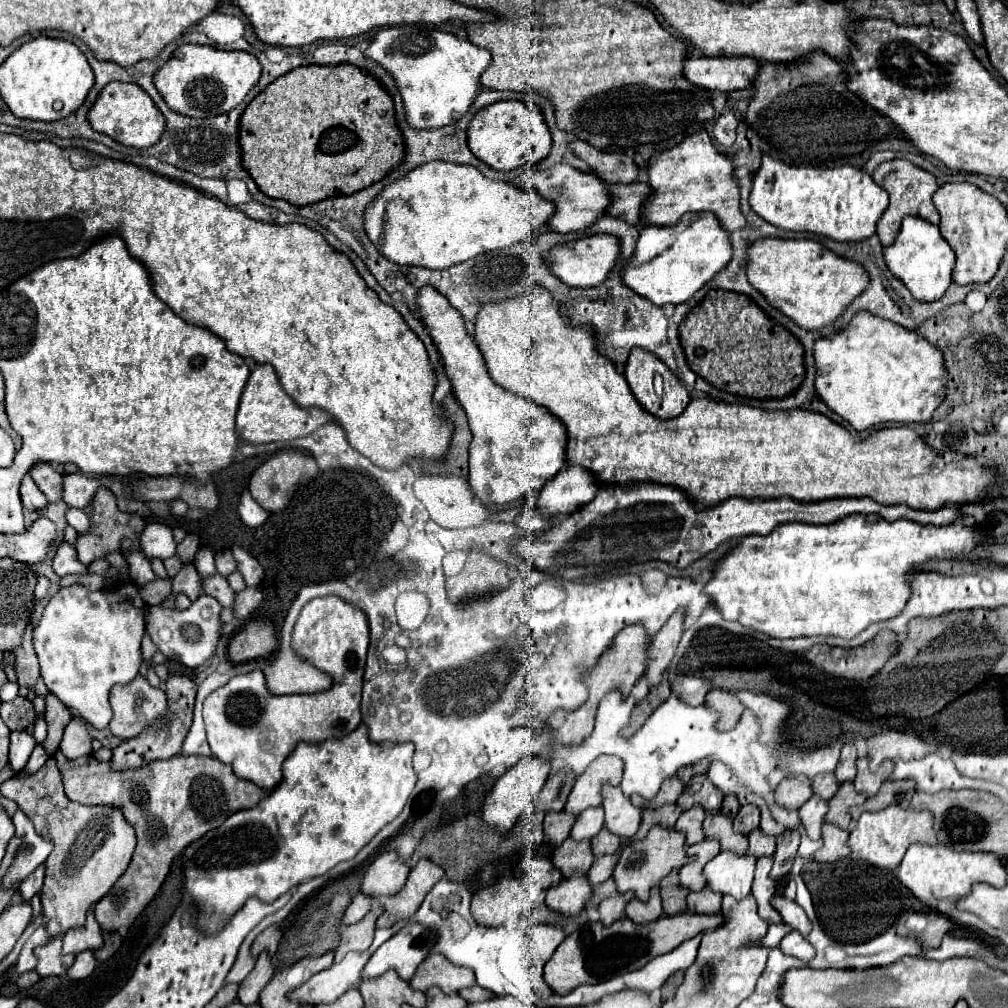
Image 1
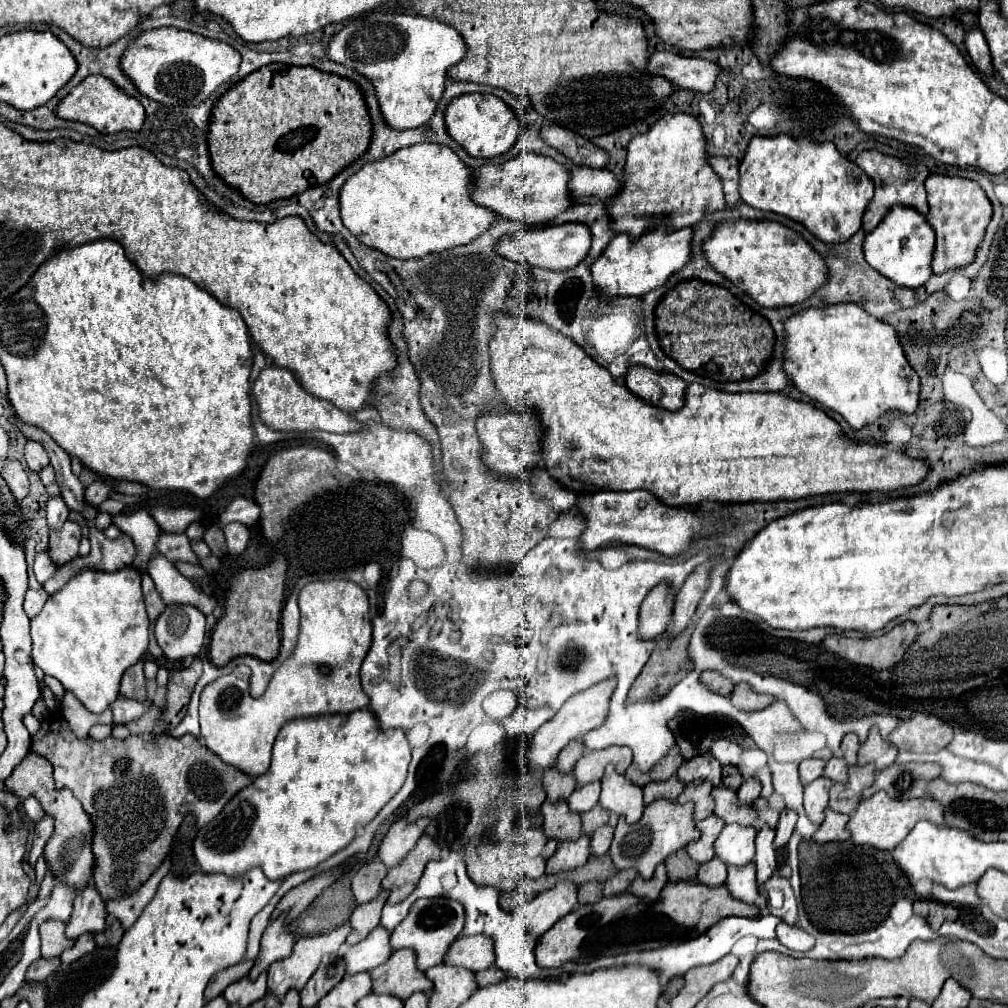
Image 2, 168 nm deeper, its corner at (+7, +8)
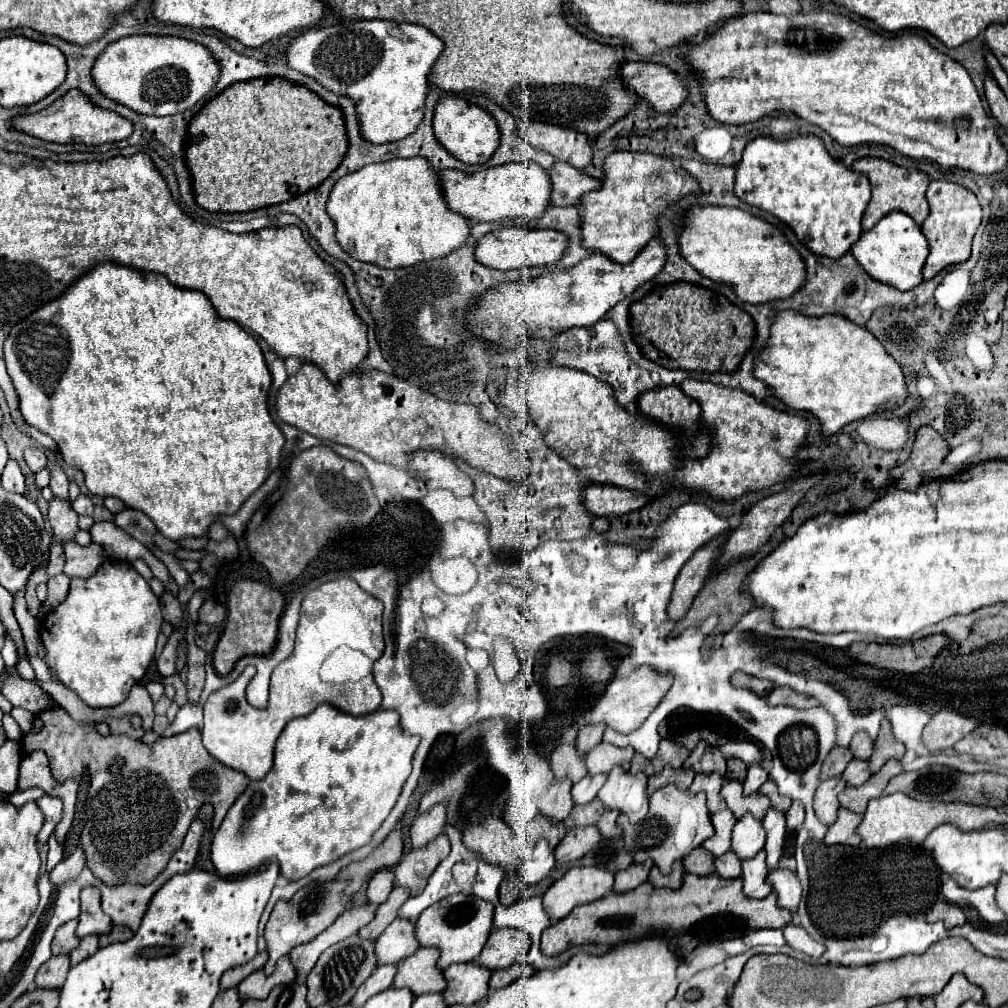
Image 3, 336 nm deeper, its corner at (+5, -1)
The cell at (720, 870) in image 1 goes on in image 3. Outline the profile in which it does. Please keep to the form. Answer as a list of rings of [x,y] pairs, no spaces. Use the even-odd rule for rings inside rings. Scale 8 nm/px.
[[[746,814],[740,818],[732,832],[732,850],[738,854],[738,858],[746,860],[752,858],[760,848],[764,848],[764,826],[754,814]]]

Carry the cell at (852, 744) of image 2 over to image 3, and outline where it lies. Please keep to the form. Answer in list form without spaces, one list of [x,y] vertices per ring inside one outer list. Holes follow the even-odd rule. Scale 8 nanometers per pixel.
[[[856,732],[854,734],[854,738],[850,742],[850,750],[852,750],[854,758],[868,760],[870,754],[872,754],[872,748],[874,748],[874,740],[866,732]]]

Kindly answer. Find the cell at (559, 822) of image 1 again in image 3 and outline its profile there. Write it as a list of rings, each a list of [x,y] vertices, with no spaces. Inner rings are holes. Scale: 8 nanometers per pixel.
[[[574,742],[560,744],[552,752],[552,760],[550,762],[552,762],[554,778],[570,778],[572,782],[578,782],[582,776],[588,774],[586,764],[584,764],[584,756],[576,750]]]

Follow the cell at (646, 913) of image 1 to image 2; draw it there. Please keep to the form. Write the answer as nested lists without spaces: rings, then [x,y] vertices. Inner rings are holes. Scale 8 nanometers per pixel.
[[[658,865],[652,879],[644,881],[642,877],[636,877],[634,883],[630,885],[628,893],[634,893],[634,897],[638,899],[648,899],[648,901],[656,901],[662,887],[666,885],[666,867],[664,865]]]

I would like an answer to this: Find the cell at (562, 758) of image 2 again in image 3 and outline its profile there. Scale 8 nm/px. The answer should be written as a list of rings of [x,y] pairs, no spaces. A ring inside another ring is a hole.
[[[582,726],[576,738],[576,746],[582,754],[588,754],[592,750],[592,746],[596,746],[602,740],[606,726]]]

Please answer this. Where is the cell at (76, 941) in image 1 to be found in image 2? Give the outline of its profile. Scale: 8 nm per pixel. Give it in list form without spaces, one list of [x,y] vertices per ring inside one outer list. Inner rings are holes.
[[[86,885],[74,899],[72,915],[66,923],[66,937],[76,939],[82,933],[104,931],[104,901],[94,885]]]

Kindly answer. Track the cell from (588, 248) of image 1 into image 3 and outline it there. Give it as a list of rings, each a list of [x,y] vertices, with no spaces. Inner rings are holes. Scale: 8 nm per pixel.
[[[502,226],[500,230],[488,232],[476,242],[476,262],[496,268],[496,270],[512,270],[522,266],[544,266],[558,262],[566,250],[566,236],[558,230],[536,230],[524,226]]]

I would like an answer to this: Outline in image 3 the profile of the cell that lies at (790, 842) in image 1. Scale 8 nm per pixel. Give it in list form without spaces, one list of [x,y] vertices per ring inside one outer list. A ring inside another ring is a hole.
[[[792,802],[790,810],[786,812],[786,824],[788,824],[788,830],[796,830],[800,828],[804,822],[804,806],[800,802]]]

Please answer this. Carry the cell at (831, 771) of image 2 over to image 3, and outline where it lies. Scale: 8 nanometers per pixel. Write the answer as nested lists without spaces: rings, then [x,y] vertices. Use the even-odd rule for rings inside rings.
[[[856,758],[848,764],[848,768],[842,774],[842,778],[848,782],[848,786],[860,786],[870,776],[872,776],[872,772],[868,768],[868,760],[856,760]]]

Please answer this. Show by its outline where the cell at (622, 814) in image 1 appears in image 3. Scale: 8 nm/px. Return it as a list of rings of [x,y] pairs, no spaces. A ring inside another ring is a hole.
[[[614,766],[606,784],[600,788],[598,798],[606,808],[628,814],[630,822],[636,824],[648,814],[646,774],[630,774],[622,770],[622,766]]]

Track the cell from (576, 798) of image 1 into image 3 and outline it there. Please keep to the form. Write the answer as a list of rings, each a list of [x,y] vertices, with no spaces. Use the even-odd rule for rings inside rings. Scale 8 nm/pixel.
[[[600,742],[586,754],[586,766],[588,766],[590,774],[598,774],[598,772],[608,774],[612,770],[612,766],[616,766],[616,764],[620,764],[624,770],[628,770],[632,754],[634,754],[632,746],[620,748],[614,744]]]

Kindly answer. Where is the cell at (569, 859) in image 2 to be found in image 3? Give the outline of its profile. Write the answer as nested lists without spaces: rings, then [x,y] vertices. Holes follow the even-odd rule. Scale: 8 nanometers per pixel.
[[[572,826],[568,830],[566,838],[562,838],[554,850],[556,862],[558,864],[574,862],[574,860],[582,858],[588,850],[592,850],[600,840],[602,840],[602,836],[596,826],[582,826],[582,828]]]

